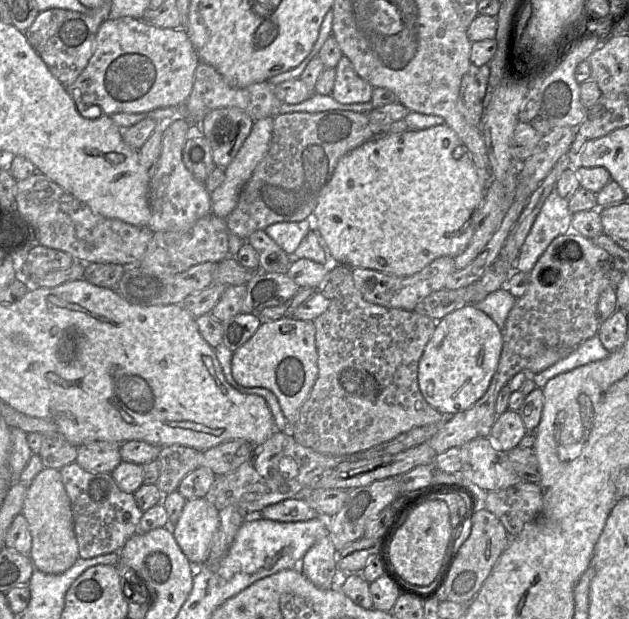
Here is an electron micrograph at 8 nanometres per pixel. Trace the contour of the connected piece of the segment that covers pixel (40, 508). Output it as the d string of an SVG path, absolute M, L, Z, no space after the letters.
M43 468L29 483L22 515L26 518L32 536L29 557L35 569L47 574L61 574L80 558L74 532L70 498L64 487L59 469Z

